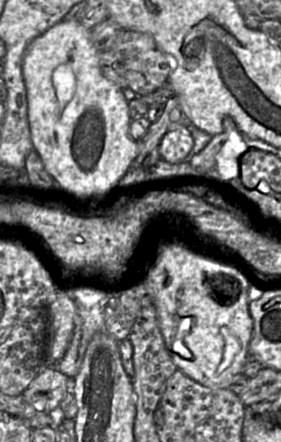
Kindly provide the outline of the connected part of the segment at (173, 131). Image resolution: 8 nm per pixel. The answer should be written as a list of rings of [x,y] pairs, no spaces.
[[[173,125],[164,135],[159,145],[162,160],[172,164],[186,160],[194,146],[194,139],[189,127]]]

